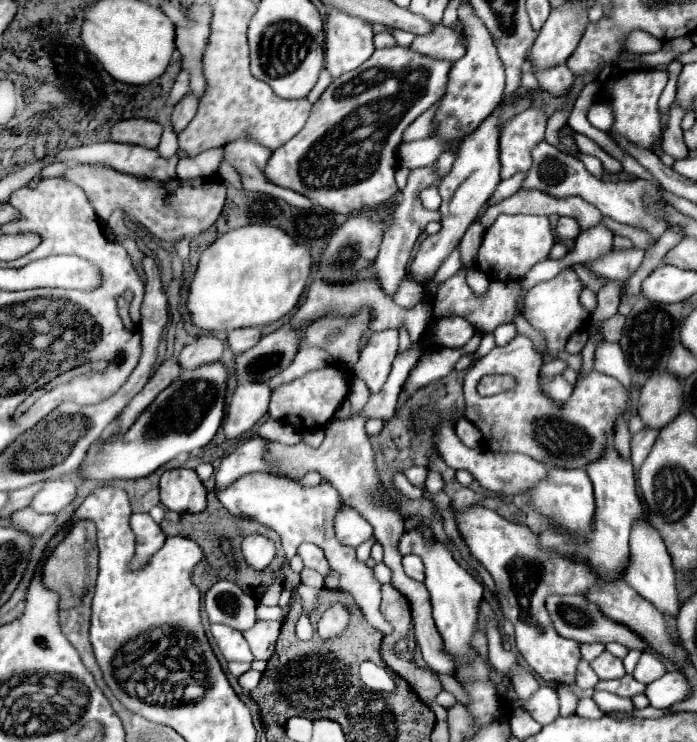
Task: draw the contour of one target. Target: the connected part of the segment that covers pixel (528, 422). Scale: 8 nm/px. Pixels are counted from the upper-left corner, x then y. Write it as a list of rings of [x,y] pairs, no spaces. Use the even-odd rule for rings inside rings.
[[[522,334],[506,346],[496,346],[480,358],[464,378],[464,416],[482,432],[484,444],[492,452],[520,452],[550,468],[586,468],[598,460],[610,444],[618,416],[628,410],[628,390],[616,378],[590,370],[580,376],[572,396],[560,406],[540,392],[540,364],[542,358]],[[486,374],[510,374],[516,386],[496,396],[480,396],[476,386]]]

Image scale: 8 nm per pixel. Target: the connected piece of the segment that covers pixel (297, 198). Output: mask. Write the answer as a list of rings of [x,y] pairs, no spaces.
[[[240,138],[240,140],[224,146],[222,162],[230,164],[238,172],[244,190],[268,192],[276,198],[286,200],[288,204],[292,204],[296,208],[304,208],[304,210],[312,208],[312,202],[306,196],[302,196],[294,190],[282,188],[282,186],[274,186],[272,182],[268,182],[264,178],[264,166],[268,162],[268,148],[264,148],[256,142],[250,142],[246,138]]]

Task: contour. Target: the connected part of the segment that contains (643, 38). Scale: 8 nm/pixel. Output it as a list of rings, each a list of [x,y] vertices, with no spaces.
[[[632,32],[626,40],[626,50],[634,54],[648,54],[648,52],[658,52],[662,48],[662,42],[646,32]]]

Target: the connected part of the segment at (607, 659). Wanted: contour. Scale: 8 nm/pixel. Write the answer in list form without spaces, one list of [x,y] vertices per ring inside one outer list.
[[[602,652],[598,658],[594,658],[590,662],[592,670],[598,674],[600,680],[612,680],[612,678],[622,678],[626,672],[624,672],[624,666],[622,666],[622,660],[612,656],[610,652]]]

